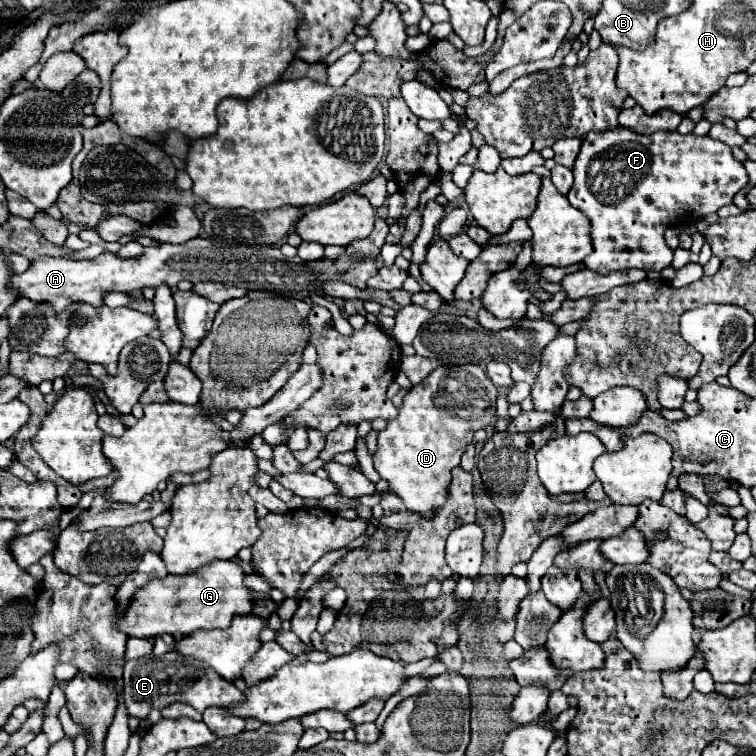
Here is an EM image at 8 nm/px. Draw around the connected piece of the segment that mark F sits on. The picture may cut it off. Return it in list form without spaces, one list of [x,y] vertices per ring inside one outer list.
[[[618,126],[614,130],[604,130],[604,132],[588,132],[588,136],[582,140],[582,148],[580,148],[580,154],[576,158],[576,164],[574,164],[572,172],[574,172],[574,186],[568,192],[568,202],[574,208],[578,208],[580,212],[584,212],[586,218],[590,220],[590,236],[592,236],[592,248],[594,248],[594,252],[584,258],[584,264],[586,264],[586,268],[602,272],[602,274],[612,272],[612,270],[626,270],[626,268],[662,272],[664,268],[668,268],[672,264],[672,248],[668,248],[668,244],[664,242],[664,232],[670,226],[692,224],[698,218],[704,218],[706,214],[712,214],[718,208],[722,208],[726,204],[732,204],[734,196],[744,186],[748,186],[748,172],[744,170],[744,166],[738,160],[734,160],[730,146],[726,146],[726,144],[722,144],[718,140],[712,140],[710,136],[704,136],[704,138],[694,136],[694,134],[686,134],[684,136],[684,134],[678,134],[676,130],[672,130],[672,132],[654,132],[652,136],[640,136],[640,134],[630,132],[628,128],[622,128],[622,126]]]

